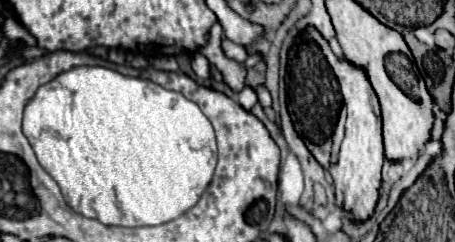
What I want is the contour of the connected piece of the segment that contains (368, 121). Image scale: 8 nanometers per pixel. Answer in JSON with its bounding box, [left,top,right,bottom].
[310,28,384,221]

